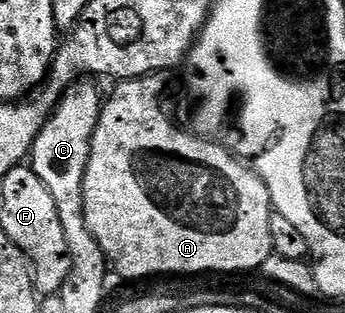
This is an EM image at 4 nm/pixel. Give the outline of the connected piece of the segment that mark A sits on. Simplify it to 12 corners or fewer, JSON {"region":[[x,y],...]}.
{"region":[[104,99],[85,226],[125,278],[260,271],[265,181],[161,111]]}

